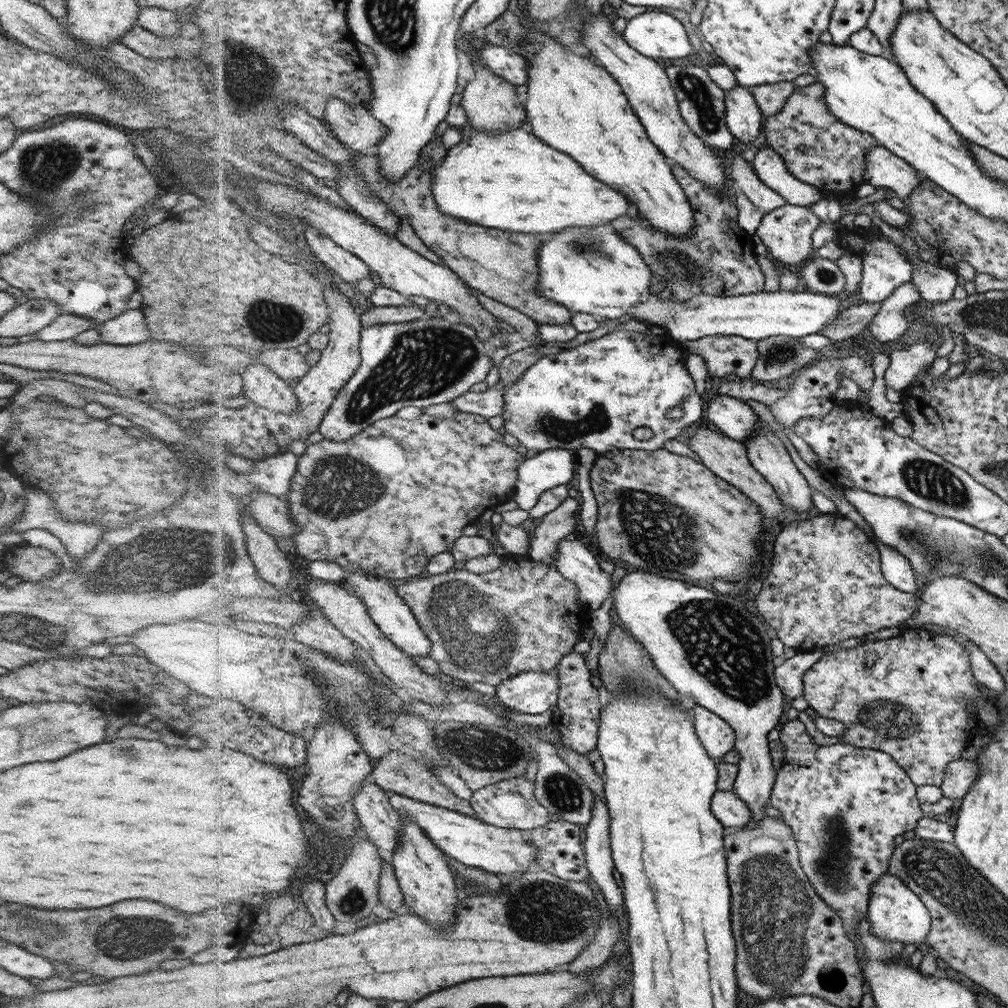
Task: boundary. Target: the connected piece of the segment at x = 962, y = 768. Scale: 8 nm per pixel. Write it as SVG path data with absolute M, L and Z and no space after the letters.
M967 759L955 760L946 770L945 780L938 786L943 790L944 797L963 798L979 775L980 767L976 761Z

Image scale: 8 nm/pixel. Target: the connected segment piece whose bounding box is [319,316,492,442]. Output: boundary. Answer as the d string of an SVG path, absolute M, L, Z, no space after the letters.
M426 316L403 323L370 325L363 330L361 349L362 366L340 392L320 427L319 432L324 432L326 438L336 442L354 438L374 423L397 416L407 406L428 408L454 402L466 394L470 386L484 382L484 376L488 376L492 368L492 349L484 342L481 334L451 317Z

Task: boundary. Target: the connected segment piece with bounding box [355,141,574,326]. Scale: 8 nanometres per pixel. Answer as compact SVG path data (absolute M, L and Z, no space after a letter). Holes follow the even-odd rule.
M430 142L422 154L422 160L411 168L406 180L390 182L382 176L383 163L376 151L371 154L356 152L357 168L364 175L366 183L374 189L384 202L387 202L396 214L409 216L410 223L416 230L416 234L429 248L438 255L450 268L453 268L464 283L475 290L480 290L486 296L506 306L515 308L534 321L541 324L562 326L572 322L572 310L566 305L558 304L556 301L539 295L537 284L539 284L539 264L537 261L537 250L540 249L542 241L540 236L532 234L520 234L520 232L503 231L497 228L476 226L445 213L441 204L434 196L434 172L448 157L448 149L441 142ZM430 162L430 170L424 170L422 164Z

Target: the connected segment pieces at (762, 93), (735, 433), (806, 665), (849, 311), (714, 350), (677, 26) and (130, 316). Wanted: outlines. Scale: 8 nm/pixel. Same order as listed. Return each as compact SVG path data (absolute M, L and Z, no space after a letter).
M790 81L753 86L751 91L756 98L758 108L765 117L770 117L782 111L794 89L794 82Z
M711 394L707 397L707 421L731 439L744 442L762 424L762 420L742 399Z
M820 647L813 651L798 651L794 657L781 660L775 679L781 685L782 692L791 700L803 695L804 674L822 658L823 654L824 650Z
M863 303L852 305L843 310L831 324L827 324L819 333L827 336L831 341L839 342L860 334L881 309L880 303Z
M705 336L680 344L686 347L686 352L699 354L706 360L712 381L725 379L728 374L751 379L752 369L759 357L756 341L743 336Z
M661 11L631 18L623 32L630 47L651 59L684 58L694 50L682 23Z
M128 308L120 316L103 322L98 329L102 343L133 345L150 338L146 317L141 308Z

